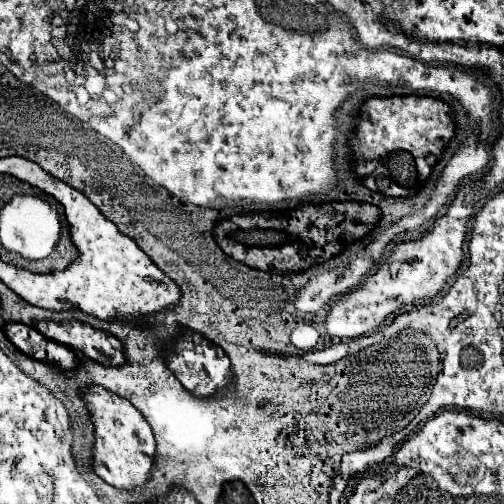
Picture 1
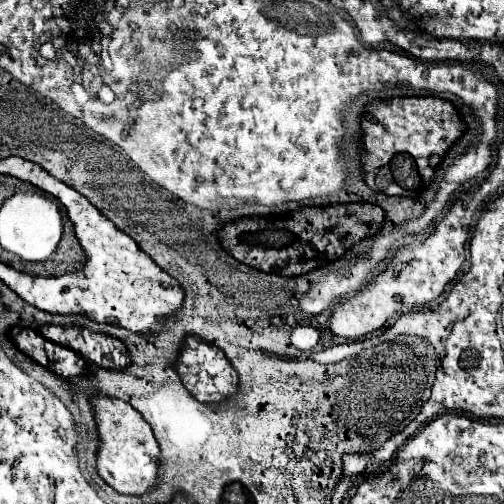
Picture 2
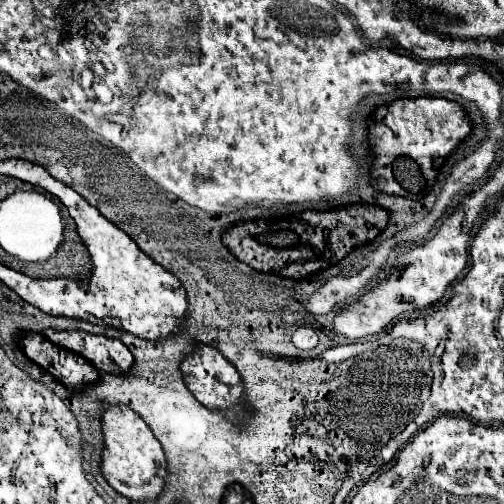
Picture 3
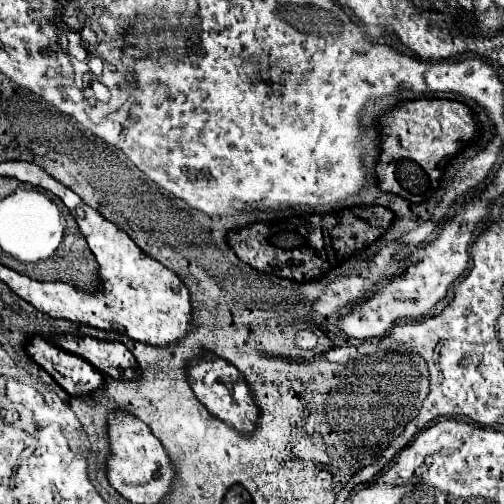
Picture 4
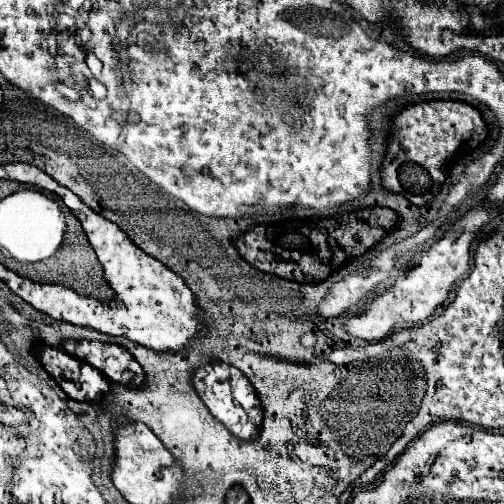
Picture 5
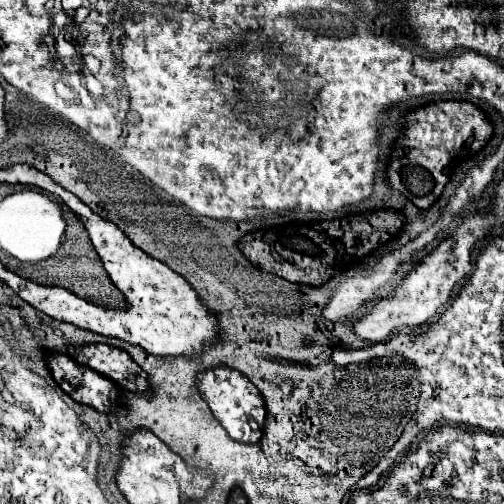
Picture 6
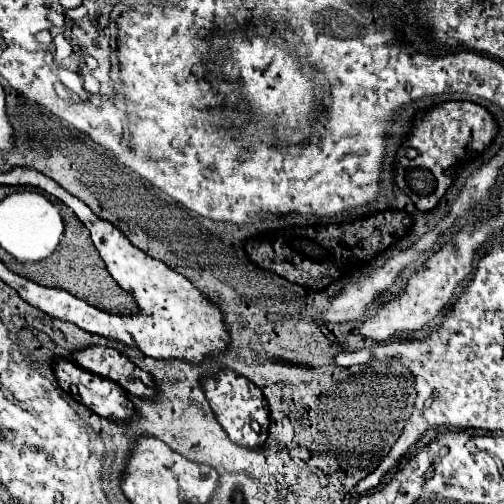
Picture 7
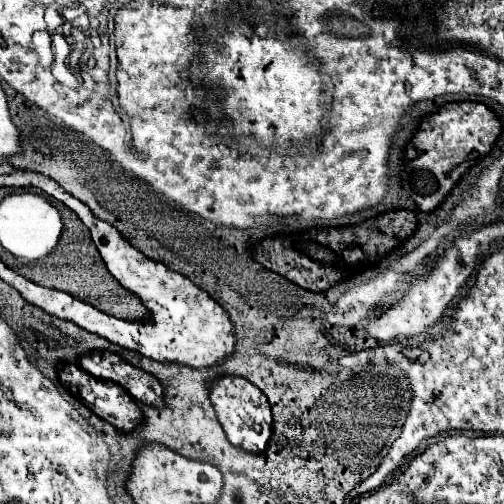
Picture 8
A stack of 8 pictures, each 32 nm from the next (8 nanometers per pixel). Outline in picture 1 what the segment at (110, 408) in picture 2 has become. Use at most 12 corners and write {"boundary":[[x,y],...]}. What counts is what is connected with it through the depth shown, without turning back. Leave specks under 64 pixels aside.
{"boundary":[[92,386],[94,472],[118,490],[144,488],[156,440],[124,398]]}

